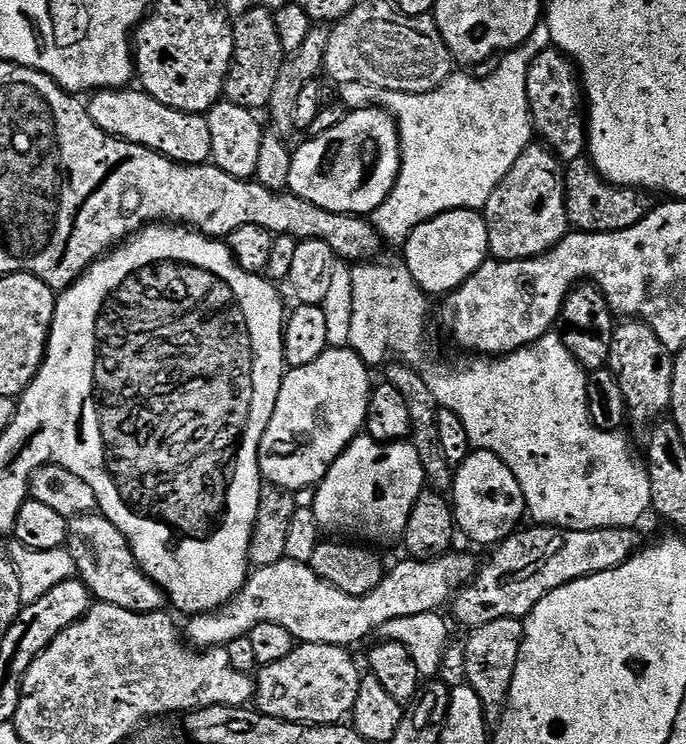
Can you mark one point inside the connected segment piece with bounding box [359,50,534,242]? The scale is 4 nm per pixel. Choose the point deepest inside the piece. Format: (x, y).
(457, 143)

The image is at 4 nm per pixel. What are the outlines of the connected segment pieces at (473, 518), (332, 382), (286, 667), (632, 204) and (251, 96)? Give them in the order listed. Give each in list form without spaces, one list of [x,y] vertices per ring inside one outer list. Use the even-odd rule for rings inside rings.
[[[483,450],[469,451],[463,460],[459,461],[458,467],[452,476],[452,486],[450,489],[450,503],[454,509],[454,520],[464,532],[469,532],[476,540],[481,540],[487,546],[495,546],[509,535],[517,527],[520,519],[525,519],[526,505],[524,502],[524,491],[518,486],[518,478],[493,452]]]
[[[328,346],[320,356],[300,368],[293,368],[284,377],[270,422],[260,443],[260,475],[269,485],[285,490],[297,490],[307,484],[315,485],[318,474],[356,439],[368,418],[370,385],[369,365],[351,347]]]
[[[301,643],[297,645],[292,653],[285,659],[280,659],[276,663],[265,665],[264,686],[269,692],[277,688],[286,689],[287,685],[294,686],[293,677],[298,680],[302,674],[302,682],[313,681],[313,686],[318,686],[320,696],[326,694],[326,702],[316,702],[316,704],[288,704],[288,699],[284,700],[282,710],[284,719],[289,722],[305,723],[307,725],[327,725],[341,723],[352,711],[353,702],[357,698],[357,690],[360,689],[361,669],[358,670],[355,662],[345,647],[334,644],[314,644]]]
[[[591,163],[576,164],[569,170],[562,184],[562,205],[568,211],[568,220],[584,234],[593,232],[621,232],[634,226],[654,207],[653,197],[647,191],[609,184]]]
[[[252,8],[235,17],[232,33],[234,54],[228,64],[228,77],[224,79],[224,96],[229,104],[238,107],[267,109],[274,94],[274,82],[278,82],[278,70],[286,56],[275,26],[275,15],[266,8]]]

